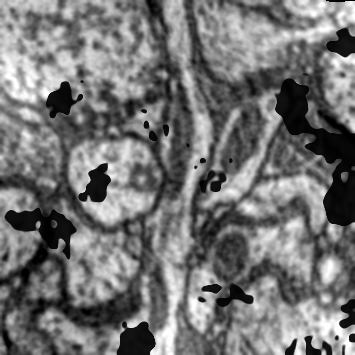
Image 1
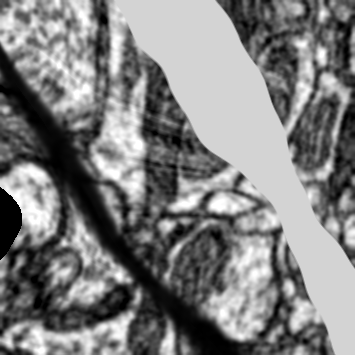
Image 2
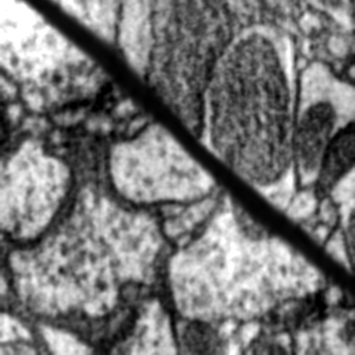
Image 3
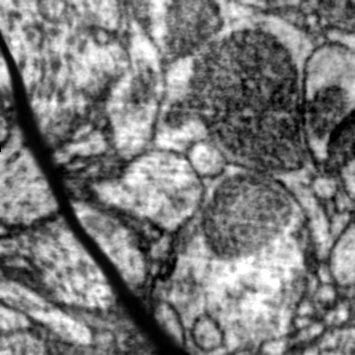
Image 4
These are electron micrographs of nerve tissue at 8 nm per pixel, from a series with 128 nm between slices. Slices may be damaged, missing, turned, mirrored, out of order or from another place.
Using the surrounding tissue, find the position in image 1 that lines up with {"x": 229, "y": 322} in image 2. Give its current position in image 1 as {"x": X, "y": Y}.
{"x": 282, "y": 283}

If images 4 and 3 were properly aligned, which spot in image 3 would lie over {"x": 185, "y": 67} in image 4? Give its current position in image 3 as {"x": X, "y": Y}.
{"x": 183, "y": 73}

